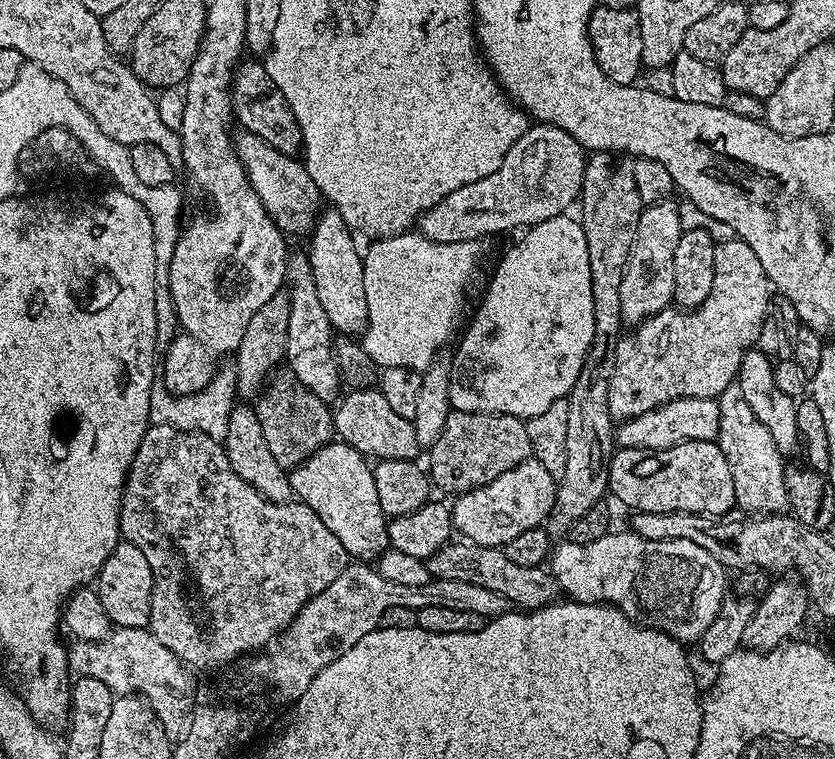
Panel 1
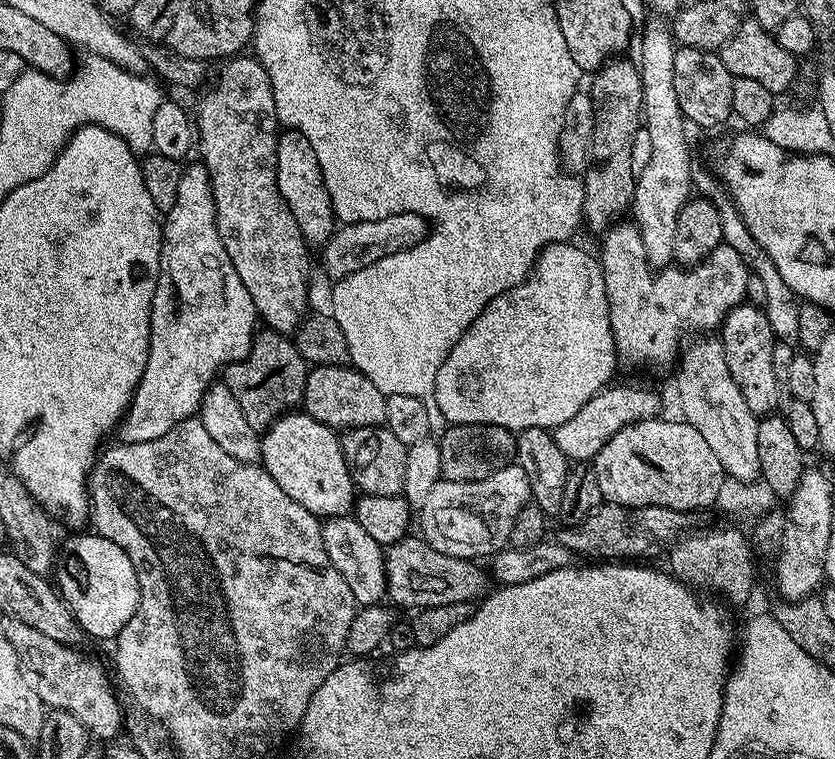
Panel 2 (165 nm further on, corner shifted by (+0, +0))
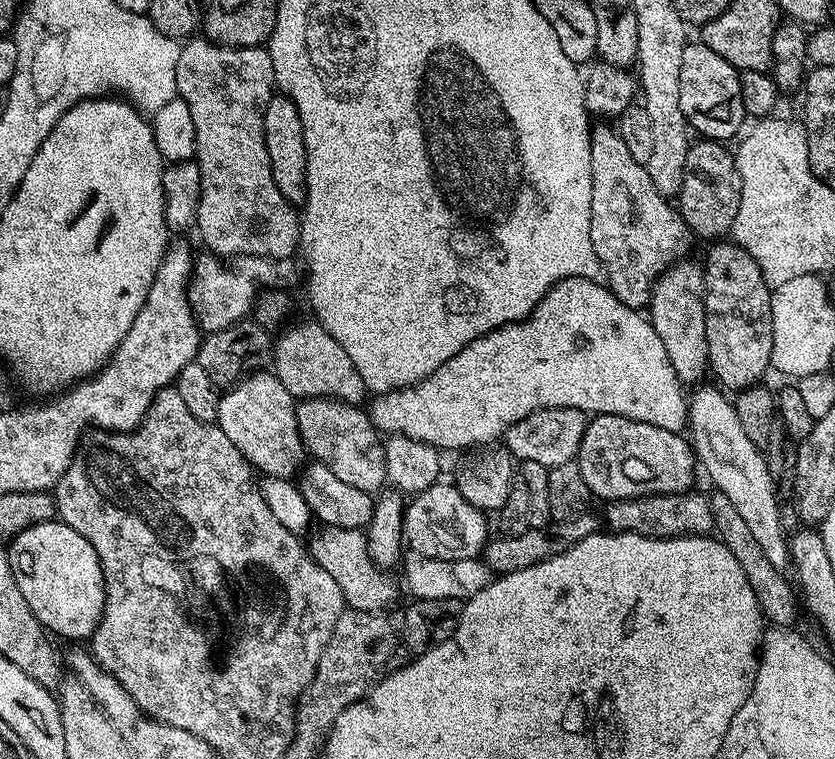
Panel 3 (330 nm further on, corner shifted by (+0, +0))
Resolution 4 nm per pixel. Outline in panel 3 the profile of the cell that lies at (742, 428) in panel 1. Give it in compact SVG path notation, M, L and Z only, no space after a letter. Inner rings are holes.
M685 258L671 264L656 279L646 305L646 312L654 326L654 334L658 334L658 338L662 338L662 346L666 346L670 366L674 366L680 383L685 386L696 386L703 381L700 379L703 378L704 372L706 376L709 367L706 350L704 269L699 263L691 264L690 261L691 259Z

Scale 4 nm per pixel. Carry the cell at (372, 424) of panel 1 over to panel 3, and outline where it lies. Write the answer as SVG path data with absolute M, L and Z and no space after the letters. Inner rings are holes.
M319 322L311 323L285 327L275 337L270 361L274 375L297 401L324 398L363 405L366 389L362 374L358 374L354 362L350 362L350 354L346 354L346 350L342 350L342 346L330 338L330 334Z

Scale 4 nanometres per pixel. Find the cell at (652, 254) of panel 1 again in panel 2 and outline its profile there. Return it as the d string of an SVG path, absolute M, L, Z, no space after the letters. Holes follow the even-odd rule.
M652 18L644 28L644 41L640 44L638 67L642 78L644 95L643 127L648 132L648 161L643 161L636 178L636 189L630 209L631 219L642 234L642 246L646 246L646 258L653 269L659 270L671 265L674 260L674 237L678 231L678 214L688 204L692 192L692 156L688 153L688 132L682 110L678 106L678 94L674 94L674 54L678 47L672 38L669 21L664 18Z

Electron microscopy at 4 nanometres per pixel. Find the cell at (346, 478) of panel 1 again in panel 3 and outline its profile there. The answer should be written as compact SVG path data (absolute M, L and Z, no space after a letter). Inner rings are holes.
M256 370L253 371L256 372L253 376L248 374L237 379L236 383L221 395L215 423L219 424L222 434L226 434L226 438L230 438L234 446L238 446L238 450L248 459L249 464L257 473L292 480L301 471L306 460L304 440L300 436L296 421L297 401L290 394L290 390L282 386L282 382L276 375L271 371L264 371L268 370Z

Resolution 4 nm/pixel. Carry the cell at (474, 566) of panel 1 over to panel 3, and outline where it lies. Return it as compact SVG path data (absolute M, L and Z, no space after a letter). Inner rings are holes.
M327 526L321 527L319 529L321 532L317 534L316 537L313 538L312 541L307 541L306 547L308 549L308 554L311 556L314 562L318 562L318 566L322 566L322 570L326 570L326 574L330 574L330 578L334 578L334 582L338 582L338 590L342 590L342 594L344 595L344 603L347 607L350 608L357 608L358 610L366 610L367 612L379 612L383 613L385 610L384 608L388 608L391 606L392 603L395 602L396 599L399 598L400 592L402 596L402 588L401 585L398 583L397 577L396 580L391 571L385 570L383 567L375 565L374 562L370 558L370 550L368 549L368 537L365 535L363 531L359 528L329 528Z

